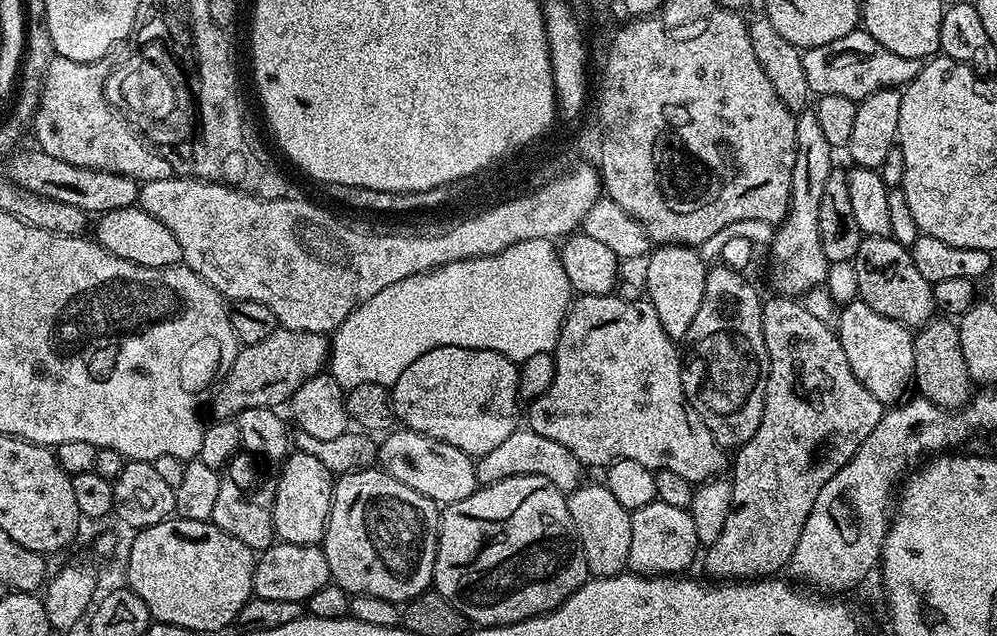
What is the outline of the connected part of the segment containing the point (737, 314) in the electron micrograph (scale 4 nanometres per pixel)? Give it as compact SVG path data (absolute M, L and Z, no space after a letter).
M725 266L708 268L706 294L702 294L702 306L690 322L690 330L682 341L682 386L690 406L706 422L706 430L725 450L738 450L758 430L758 422L764 413L764 391L768 381L768 351L762 334L762 296L747 280L743 271Z

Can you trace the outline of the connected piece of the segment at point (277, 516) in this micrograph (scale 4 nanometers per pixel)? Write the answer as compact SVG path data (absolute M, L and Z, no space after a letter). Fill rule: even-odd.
M293 451L283 461L276 493L270 496L276 540L285 544L320 544L332 509L334 474L311 454Z

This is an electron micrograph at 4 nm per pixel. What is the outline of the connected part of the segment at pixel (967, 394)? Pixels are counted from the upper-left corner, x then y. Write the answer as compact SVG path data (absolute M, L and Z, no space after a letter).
M933 318L913 335L914 388L923 399L946 412L963 409L974 392L974 382L966 370L966 358L962 358L962 342L959 327L951 319Z

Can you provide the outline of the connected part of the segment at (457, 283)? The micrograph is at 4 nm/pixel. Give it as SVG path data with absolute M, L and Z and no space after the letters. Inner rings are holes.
M527 240L526 242L518 242L493 256L478 256L475 260L450 262L442 265L441 268L432 269L431 272L421 272L418 276L402 278L402 282L394 282L394 286L386 286L386 290L374 294L365 304L357 306L337 326L334 335L331 337L330 374L345 390L354 386L362 386L366 382L391 386L400 377L402 370L406 370L406 366L410 366L410 362L414 362L414 358L418 358L438 346L462 346L463 348L477 348L478 350L494 350L498 354L517 362L532 360L535 356L542 355L543 352L551 353L555 349L556 340L560 336L560 326L564 323L565 316L568 315L573 296L574 291L571 282L567 280L566 270L563 269L563 262L560 261L557 245L551 240Z

